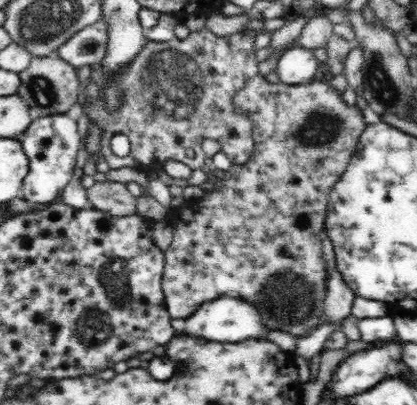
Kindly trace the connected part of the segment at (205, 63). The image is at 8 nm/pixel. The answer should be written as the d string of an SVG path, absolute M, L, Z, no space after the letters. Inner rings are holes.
M206 27L198 32L191 32L186 38L163 43L147 41L133 61L118 74L118 81L122 88L122 104L118 112L110 115L106 113L104 95L100 94L97 101L88 107L91 122L101 126L102 143L101 154L112 169L130 166L148 166L154 160L174 159L186 163L192 170L205 169L209 161L201 151L200 146L206 139L217 141L220 150L228 156L234 165L248 162L250 152L254 150L253 136L251 136L252 121L244 114L234 113L234 96L246 86L249 78L258 75L258 62L254 52L254 36L244 34L226 35L219 37ZM115 135L126 135L130 141L130 152L120 157L112 151L110 143Z

